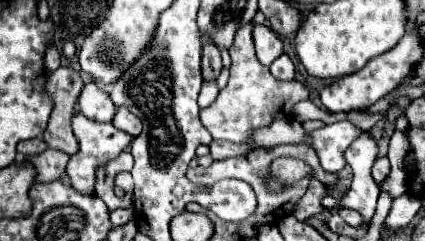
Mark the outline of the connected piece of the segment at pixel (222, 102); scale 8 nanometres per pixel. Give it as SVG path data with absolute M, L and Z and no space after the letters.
M251 24L241 28L235 36L235 44L229 50L231 54L231 78L229 84L219 92L215 102L209 108L201 110L201 122L211 132L215 140L229 140L229 142L247 142L247 132L251 128L267 128L271 120L277 118L291 118L291 108L309 98L309 90L293 80L293 82L279 82L271 76L269 68L259 64L253 48L251 38Z

